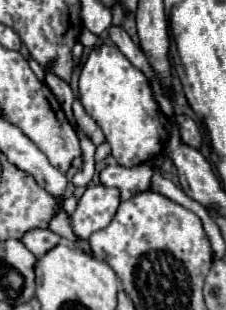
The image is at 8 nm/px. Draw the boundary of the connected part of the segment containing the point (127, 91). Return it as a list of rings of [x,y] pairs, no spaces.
[[[112,44],[92,48],[86,64],[82,66],[78,92],[84,110],[102,128],[108,144],[112,146],[112,156],[120,166],[130,168],[142,164],[152,156],[160,154],[166,146],[166,116],[154,100],[148,78],[140,70],[136,70]]]

